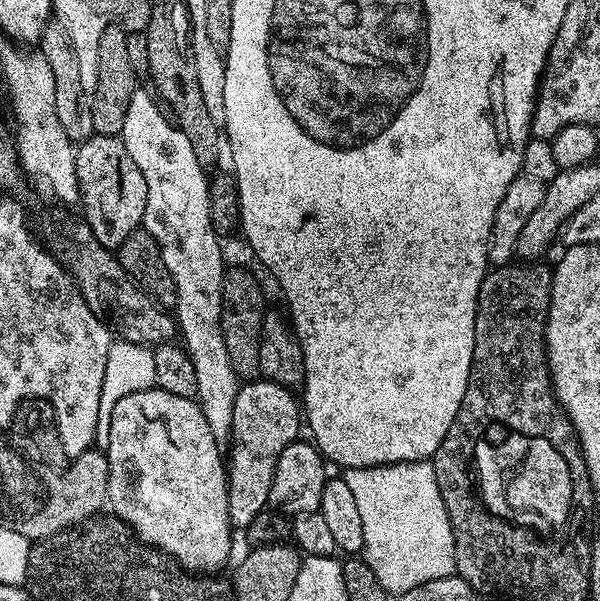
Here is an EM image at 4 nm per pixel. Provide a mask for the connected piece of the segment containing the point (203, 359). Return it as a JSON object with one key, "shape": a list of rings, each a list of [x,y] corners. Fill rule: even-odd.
{"shape":[[[136,91],[133,99],[129,99],[129,111],[125,111],[125,127],[121,136],[125,151],[133,155],[133,163],[137,163],[137,167],[141,167],[141,175],[145,175],[147,202],[142,228],[157,239],[165,267],[169,267],[173,283],[177,283],[173,309],[181,337],[183,333],[182,342],[193,359],[193,371],[197,371],[197,400],[209,423],[209,431],[213,431],[213,439],[223,447],[226,441],[232,440],[233,409],[241,378],[229,359],[221,331],[225,270],[219,240],[211,222],[207,174],[204,165],[197,159],[193,143],[178,125],[169,120],[160,102],[148,93]]]}

